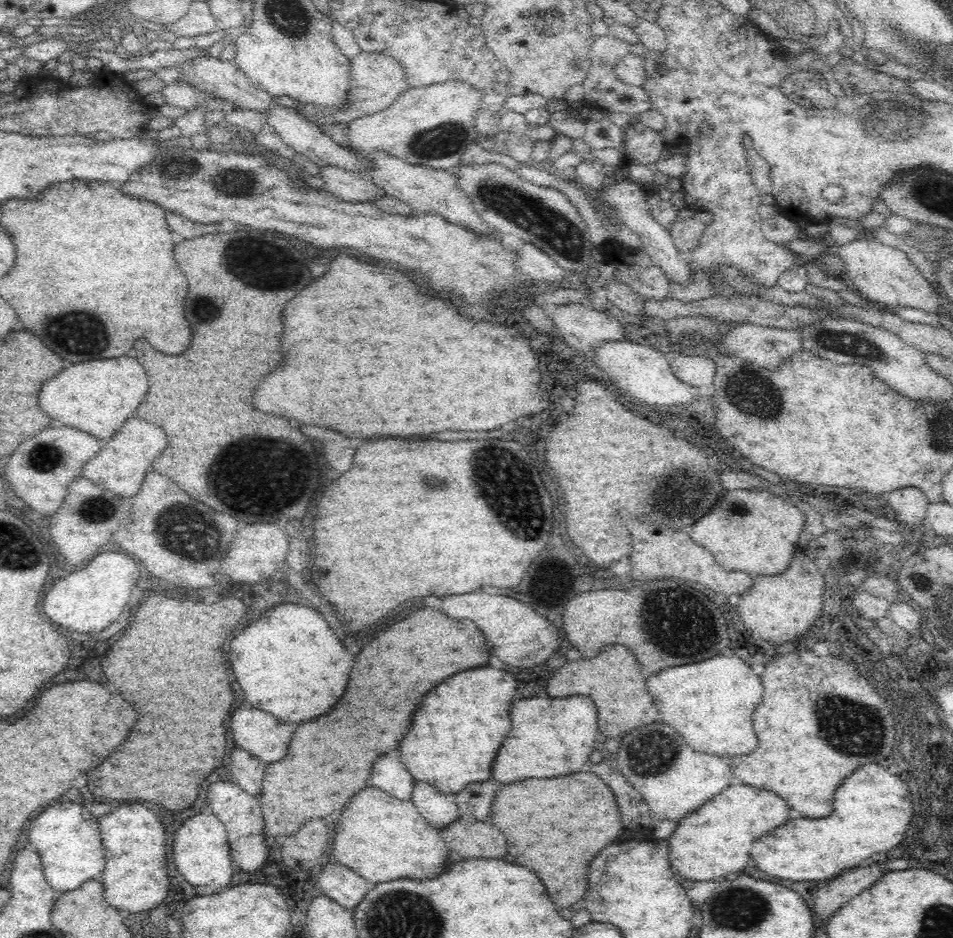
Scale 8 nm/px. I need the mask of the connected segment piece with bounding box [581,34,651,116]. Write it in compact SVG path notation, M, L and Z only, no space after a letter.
M609 34L595 38L590 49L591 69L581 84L585 100L589 104L598 103L612 112L625 112L633 116L651 109L650 97L643 88L622 83L612 71L614 64L634 50L635 48L627 41Z

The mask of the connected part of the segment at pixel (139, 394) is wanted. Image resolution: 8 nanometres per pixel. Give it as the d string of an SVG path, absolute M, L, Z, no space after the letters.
M120 356L110 360L90 360L72 364L48 380L40 392L40 408L64 426L72 426L96 438L108 440L132 416L146 392L148 376L134 358Z

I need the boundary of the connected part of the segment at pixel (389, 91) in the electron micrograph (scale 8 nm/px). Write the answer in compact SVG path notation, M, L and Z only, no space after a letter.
M360 51L351 61L350 90L347 96L347 107L336 109L336 107L320 106L314 104L296 104L299 114L307 121L315 124L349 124L357 118L374 114L390 106L405 90L409 84L406 80L404 67L391 56L386 56L383 52Z

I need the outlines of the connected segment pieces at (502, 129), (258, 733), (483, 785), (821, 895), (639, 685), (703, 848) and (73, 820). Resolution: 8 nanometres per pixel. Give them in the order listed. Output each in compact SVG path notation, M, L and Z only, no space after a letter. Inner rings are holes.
M507 112L499 119L497 136L505 139L506 153L519 163L528 162L535 145L525 134L529 124L526 123L524 115Z
M238 708L232 714L232 736L236 744L266 764L278 762L288 752L288 740L298 724L286 724L258 708Z
M492 780L466 784L462 790L455 791L459 816L474 817L476 820L488 820L490 806L496 794L496 784Z
M872 864L866 868L854 868L846 874L828 880L816 890L812 912L816 912L816 916L820 918L832 916L844 902L860 894L864 888L872 886L884 872L884 864Z
M610 644L592 660L578 660L578 662L570 662L570 664L562 666L556 674L550 676L546 690L552 698L562 698L568 694L590 696L598 708L600 732L606 736L620 736L642 724L650 724L660 716L648 690L644 690L646 684L644 684L644 676L640 670L642 670L642 666L638 664L634 654L626 646ZM620 712L630 714L630 720L634 720L634 722L606 722L606 720L620 720L620 716L622 716Z
M746 784L729 786L678 822L668 838L670 866L690 880L716 880L728 872L740 872L750 862L754 840L782 826L788 820L788 812L788 804L774 792Z
M68 802L46 808L38 818L32 820L28 834L30 842L34 844L34 850L42 858L46 880L54 890L61 890L64 893L76 890L84 880L96 878L104 868L100 828L96 824L96 818L80 804Z

